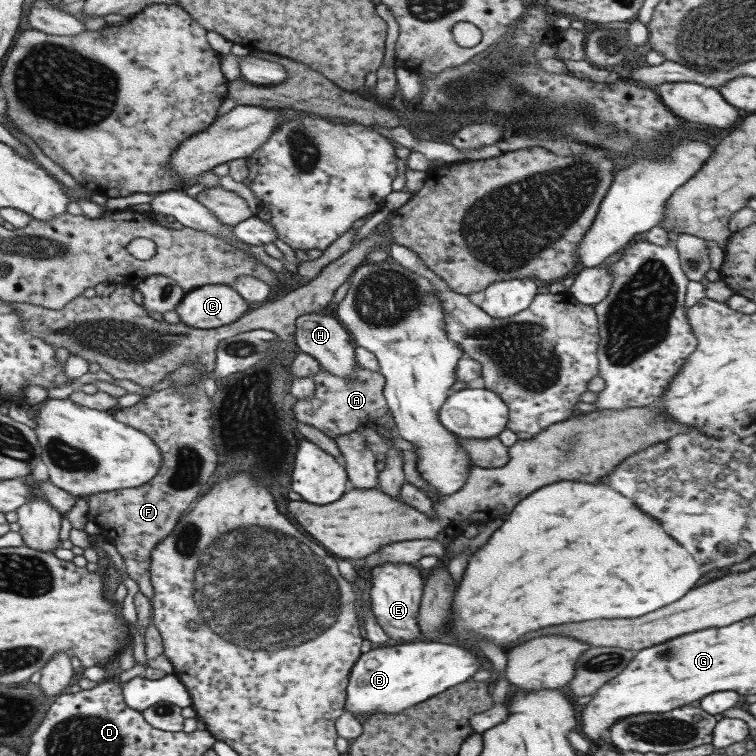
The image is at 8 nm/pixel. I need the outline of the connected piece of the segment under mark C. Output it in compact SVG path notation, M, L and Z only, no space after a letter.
M207 284L185 293L175 311L190 327L216 329L246 314L248 303L230 285Z

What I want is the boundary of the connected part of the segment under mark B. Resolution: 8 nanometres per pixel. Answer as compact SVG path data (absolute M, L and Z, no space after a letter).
M423 639L395 646L373 646L351 668L344 707L362 718L372 713L400 714L481 673L480 668L480 656L454 644L436 644Z

